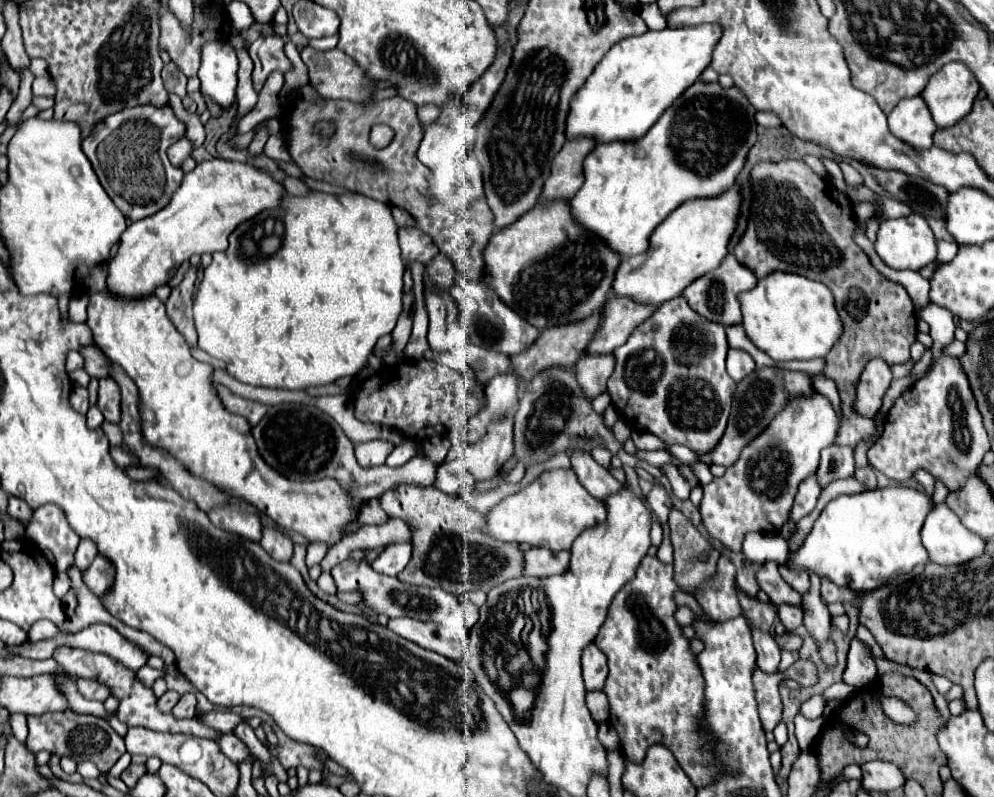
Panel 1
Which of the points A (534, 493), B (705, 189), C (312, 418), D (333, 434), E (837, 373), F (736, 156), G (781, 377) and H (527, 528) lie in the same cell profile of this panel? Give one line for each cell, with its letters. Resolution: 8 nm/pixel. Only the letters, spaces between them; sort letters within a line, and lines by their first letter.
A H
B F
C D
E
G

